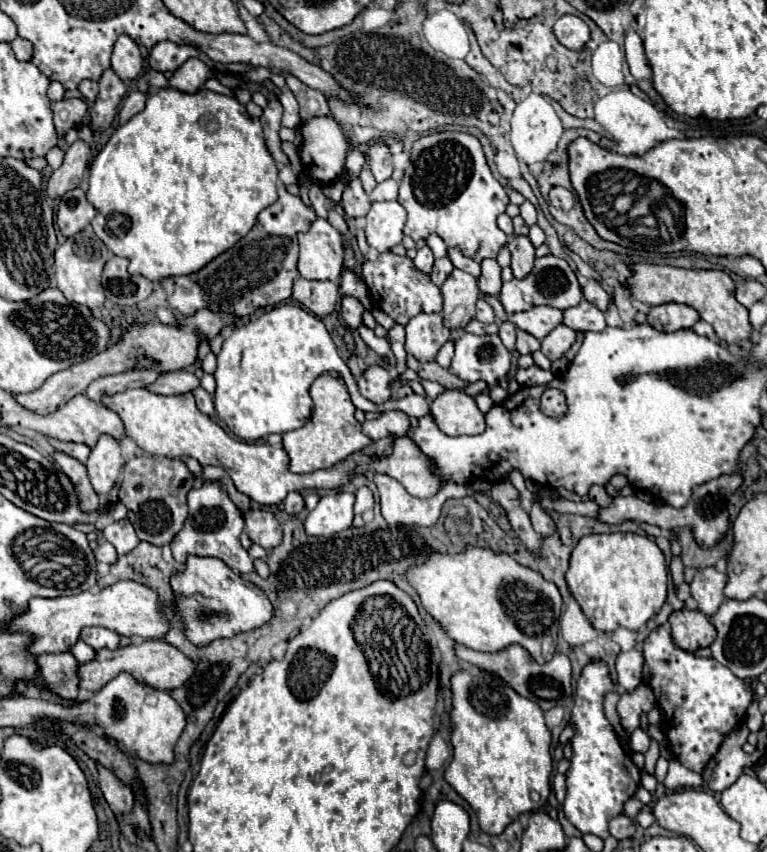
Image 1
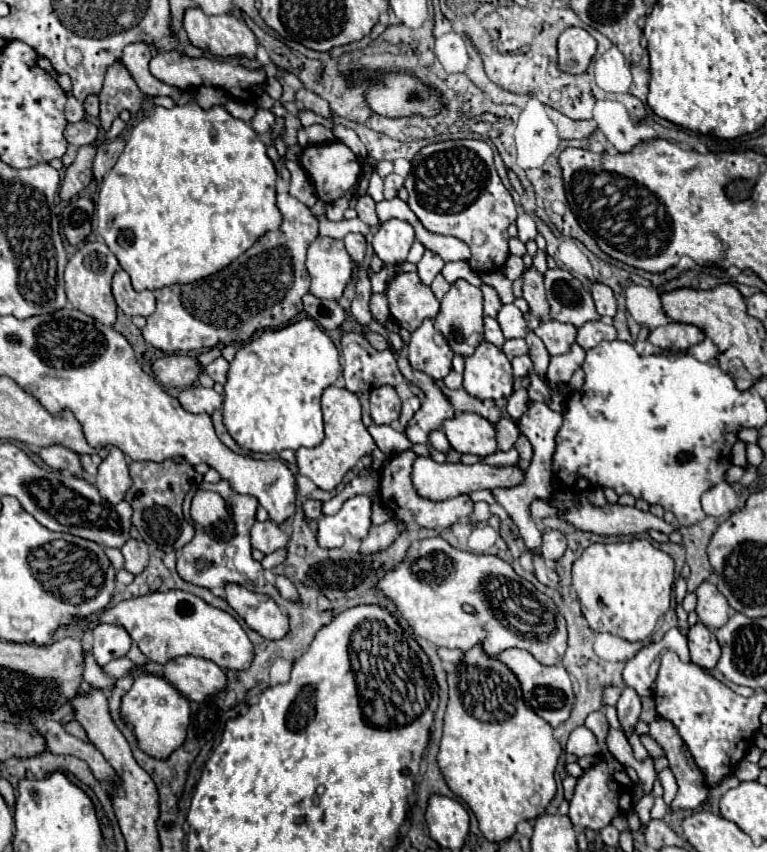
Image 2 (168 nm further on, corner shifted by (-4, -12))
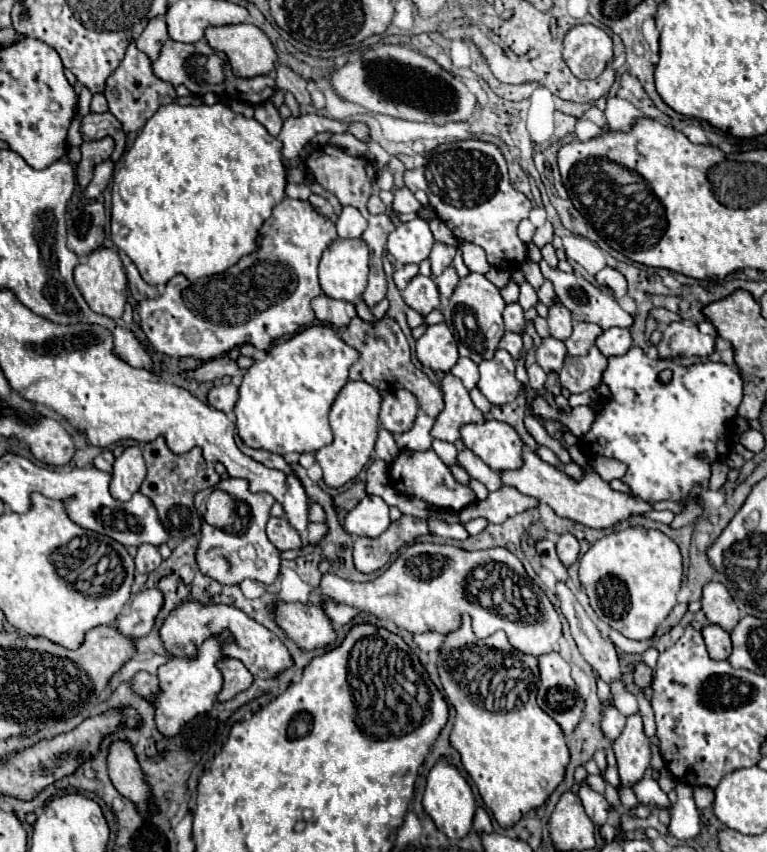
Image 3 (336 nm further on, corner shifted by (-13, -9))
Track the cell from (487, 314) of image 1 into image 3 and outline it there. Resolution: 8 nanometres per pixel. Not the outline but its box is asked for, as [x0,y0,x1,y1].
[500,331,522,359]

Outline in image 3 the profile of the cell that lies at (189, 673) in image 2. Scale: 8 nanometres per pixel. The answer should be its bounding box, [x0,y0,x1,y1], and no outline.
[218,657,254,703]

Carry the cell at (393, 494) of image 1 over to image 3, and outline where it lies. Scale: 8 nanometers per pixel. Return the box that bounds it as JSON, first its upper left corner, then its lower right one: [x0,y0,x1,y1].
[391,449,476,511]

